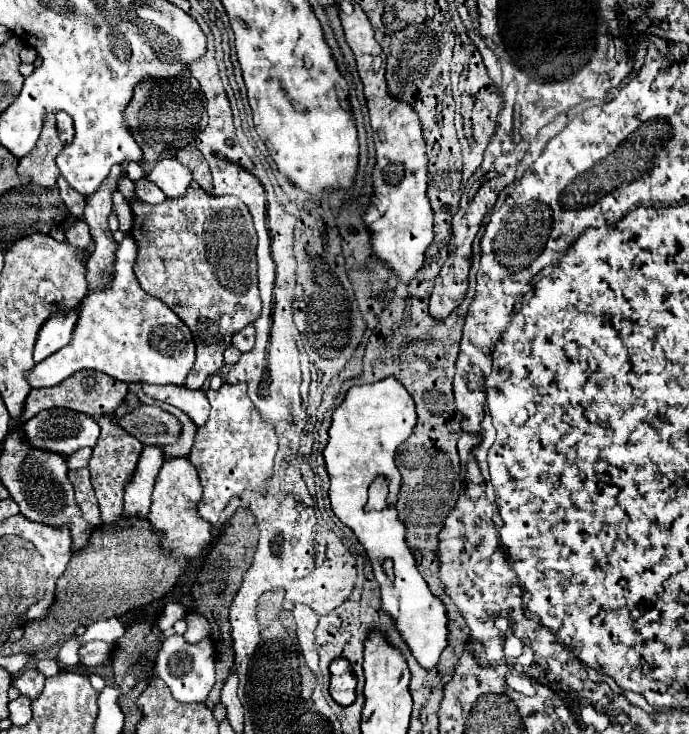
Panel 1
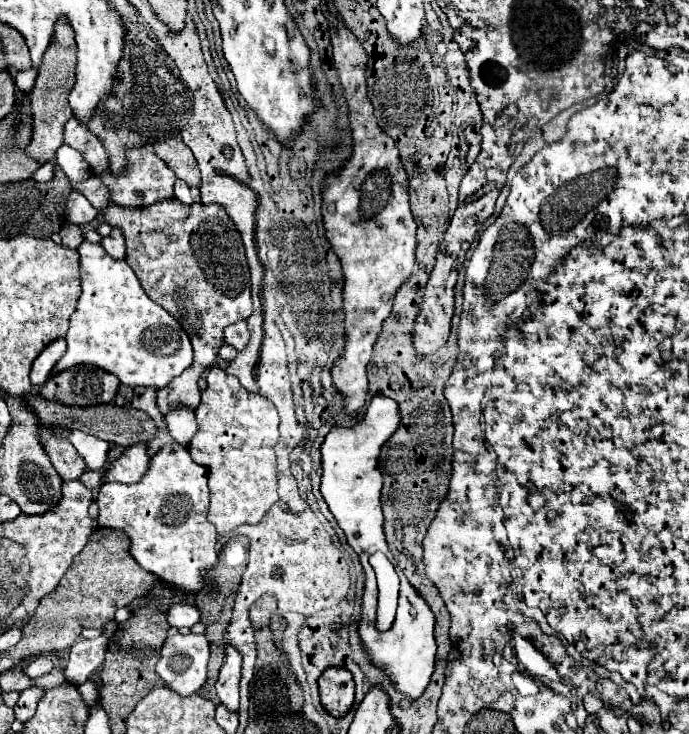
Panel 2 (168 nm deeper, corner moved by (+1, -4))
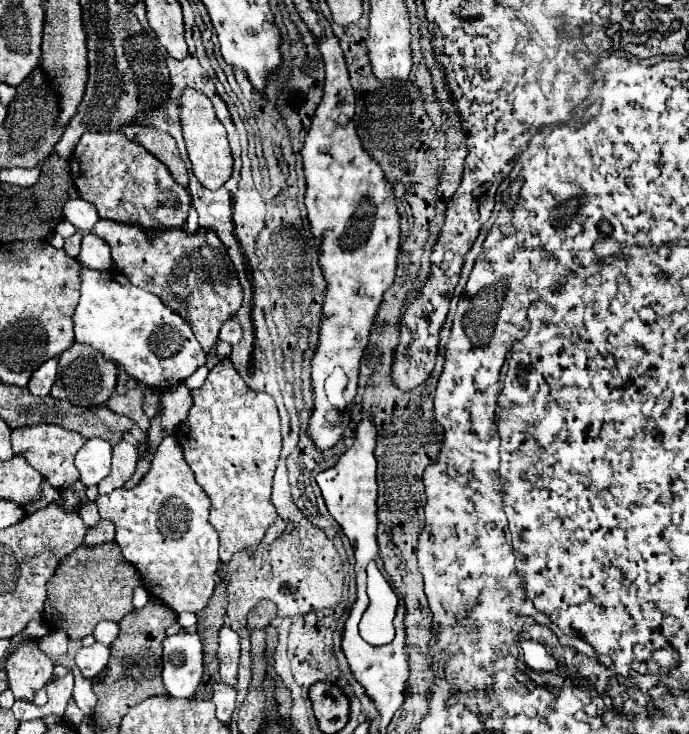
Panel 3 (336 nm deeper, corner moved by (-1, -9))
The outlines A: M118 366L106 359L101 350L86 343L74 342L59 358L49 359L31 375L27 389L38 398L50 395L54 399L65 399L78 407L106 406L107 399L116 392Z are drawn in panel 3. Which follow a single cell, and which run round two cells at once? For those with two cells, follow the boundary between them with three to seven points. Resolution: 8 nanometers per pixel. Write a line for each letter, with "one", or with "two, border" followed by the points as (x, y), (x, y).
A: two, border (58, 358), (55, 378), (49, 391), (50, 394)

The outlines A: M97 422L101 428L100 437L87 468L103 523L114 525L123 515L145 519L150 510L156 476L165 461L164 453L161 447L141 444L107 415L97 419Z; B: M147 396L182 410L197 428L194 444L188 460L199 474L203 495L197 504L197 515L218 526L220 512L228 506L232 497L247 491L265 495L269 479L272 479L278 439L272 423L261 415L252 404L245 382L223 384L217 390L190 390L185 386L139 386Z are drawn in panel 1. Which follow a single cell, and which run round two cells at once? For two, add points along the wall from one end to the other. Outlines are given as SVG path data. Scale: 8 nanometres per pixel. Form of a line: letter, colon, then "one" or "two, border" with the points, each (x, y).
A: two, border (143, 445), (133, 472), (123, 488), (123, 514)
B: two, border (205, 392), (210, 409), (206, 421), (197, 429)

